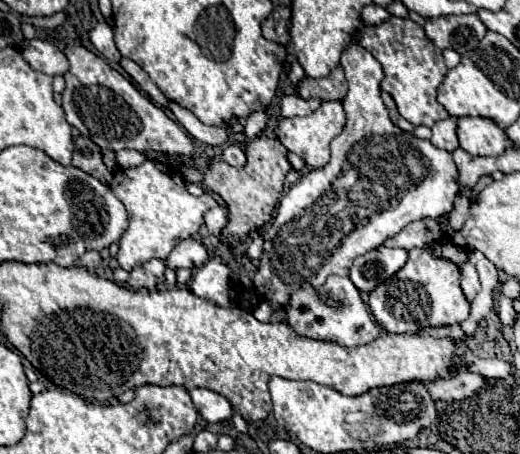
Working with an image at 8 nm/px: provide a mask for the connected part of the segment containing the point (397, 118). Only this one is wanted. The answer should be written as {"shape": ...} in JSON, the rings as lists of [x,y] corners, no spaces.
{"shape":[[[381,92],[381,98],[383,98],[383,102],[385,102],[385,106],[387,106],[387,110],[389,110],[389,118],[391,118],[391,122],[395,124],[395,126],[399,126],[401,130],[405,130],[405,132],[413,132],[413,124],[409,124],[409,122],[405,122],[405,118],[401,118],[401,114],[397,112],[397,106],[395,106],[395,102],[393,102],[393,98],[389,98],[389,94],[387,92]]]}

